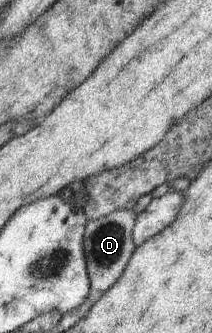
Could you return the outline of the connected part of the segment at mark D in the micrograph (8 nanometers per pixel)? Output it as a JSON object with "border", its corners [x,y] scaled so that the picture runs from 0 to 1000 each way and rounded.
{"border":[[[618,628],[552,631],[495,652],[410,661],[392,715],[392,760],[401,760],[429,871],[495,877],[571,832],[571,820],[599,802],[642,745],[623,715],[637,661],[642,640]]]}

